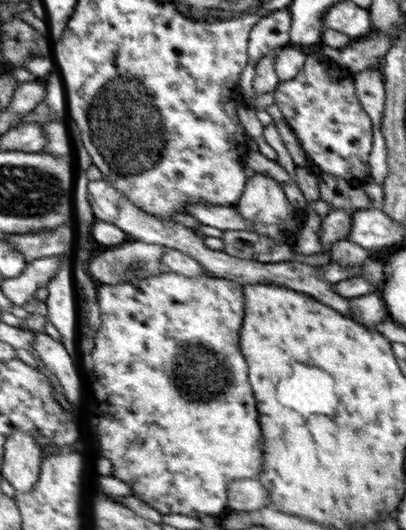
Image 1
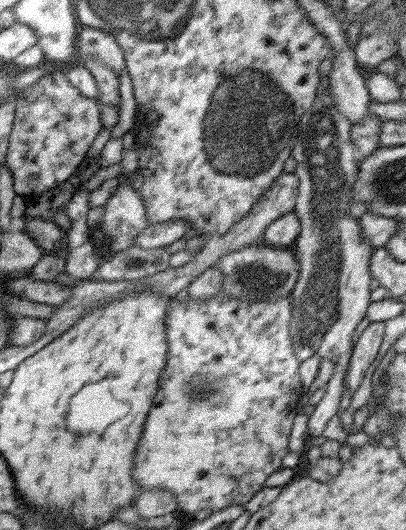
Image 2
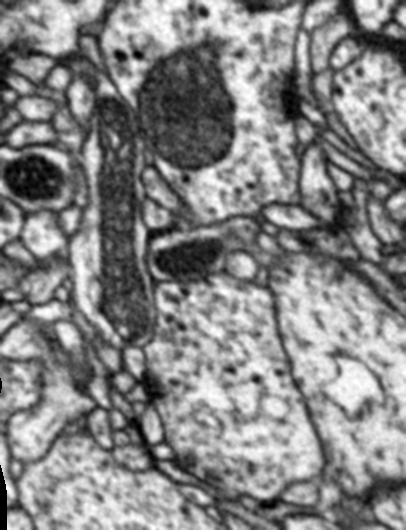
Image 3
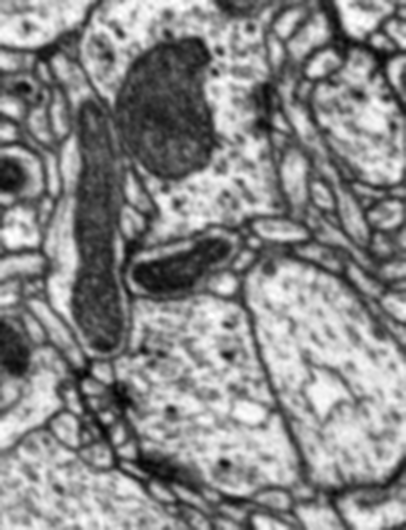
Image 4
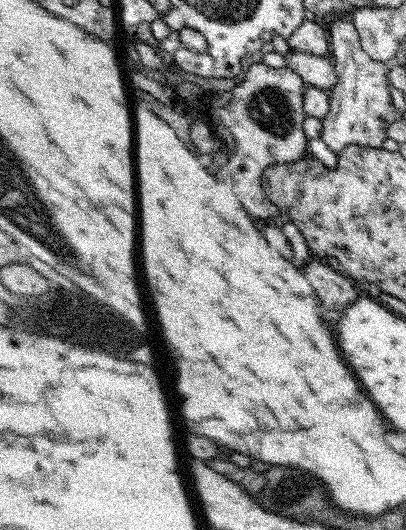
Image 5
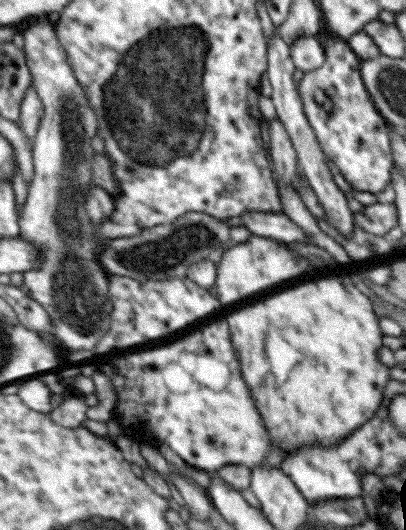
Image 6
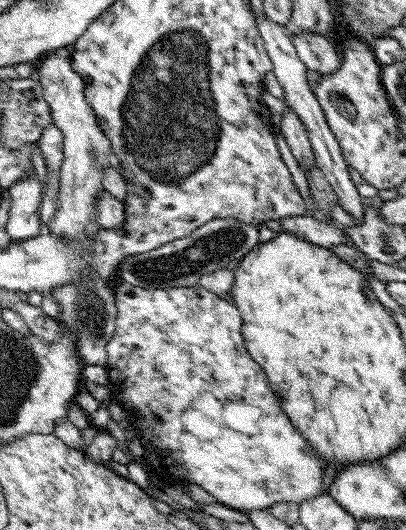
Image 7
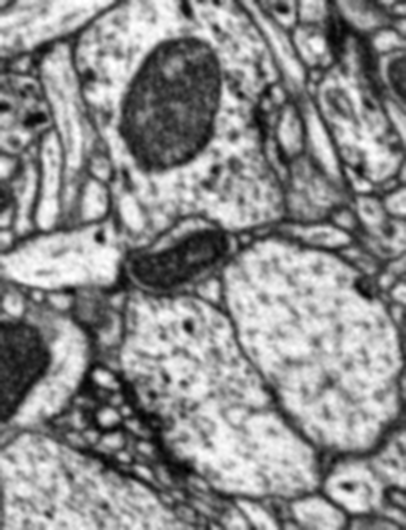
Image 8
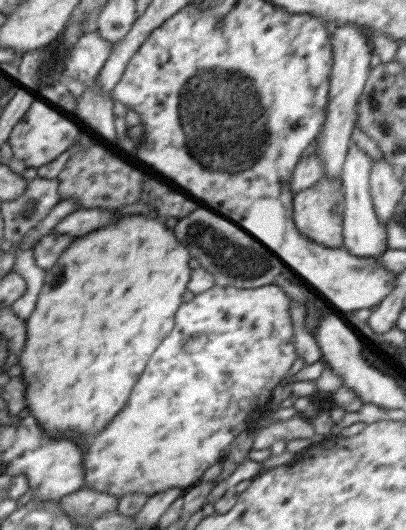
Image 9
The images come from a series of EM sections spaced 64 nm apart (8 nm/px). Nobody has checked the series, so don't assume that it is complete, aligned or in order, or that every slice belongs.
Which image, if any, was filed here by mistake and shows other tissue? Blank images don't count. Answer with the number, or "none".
5

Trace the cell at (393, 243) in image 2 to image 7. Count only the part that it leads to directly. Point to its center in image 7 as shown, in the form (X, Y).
(24, 222)

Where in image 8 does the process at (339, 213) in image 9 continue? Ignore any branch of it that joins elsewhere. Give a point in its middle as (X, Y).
(95, 203)

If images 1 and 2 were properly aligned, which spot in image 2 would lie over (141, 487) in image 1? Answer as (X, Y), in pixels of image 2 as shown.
(261, 481)

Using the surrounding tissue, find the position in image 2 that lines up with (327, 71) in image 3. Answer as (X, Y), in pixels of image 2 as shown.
(101, 97)

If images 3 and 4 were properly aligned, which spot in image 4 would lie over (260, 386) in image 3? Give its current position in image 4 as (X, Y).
(236, 393)

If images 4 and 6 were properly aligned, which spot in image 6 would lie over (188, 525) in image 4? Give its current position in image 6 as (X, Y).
(154, 493)

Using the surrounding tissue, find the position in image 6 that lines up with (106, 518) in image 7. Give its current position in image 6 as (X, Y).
(73, 475)

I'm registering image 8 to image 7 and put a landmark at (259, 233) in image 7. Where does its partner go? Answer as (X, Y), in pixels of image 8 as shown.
(239, 240)

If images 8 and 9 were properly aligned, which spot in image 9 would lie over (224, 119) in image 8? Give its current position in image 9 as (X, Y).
(170, 138)

